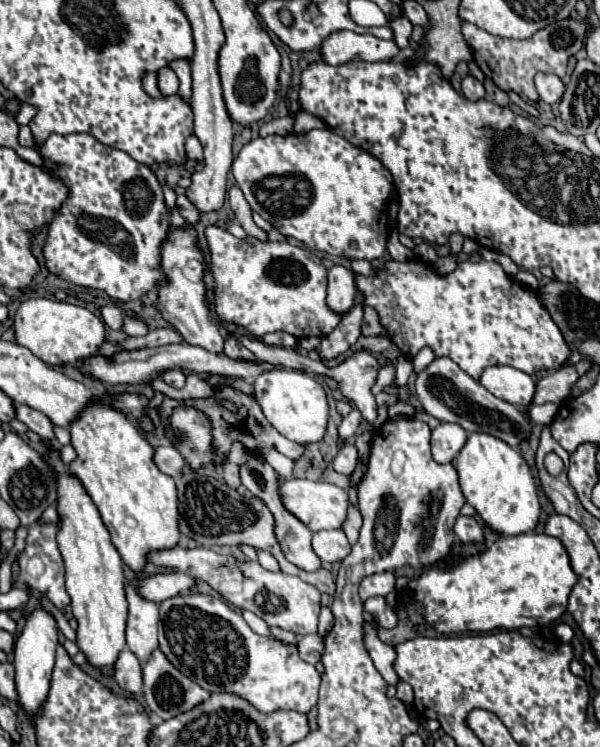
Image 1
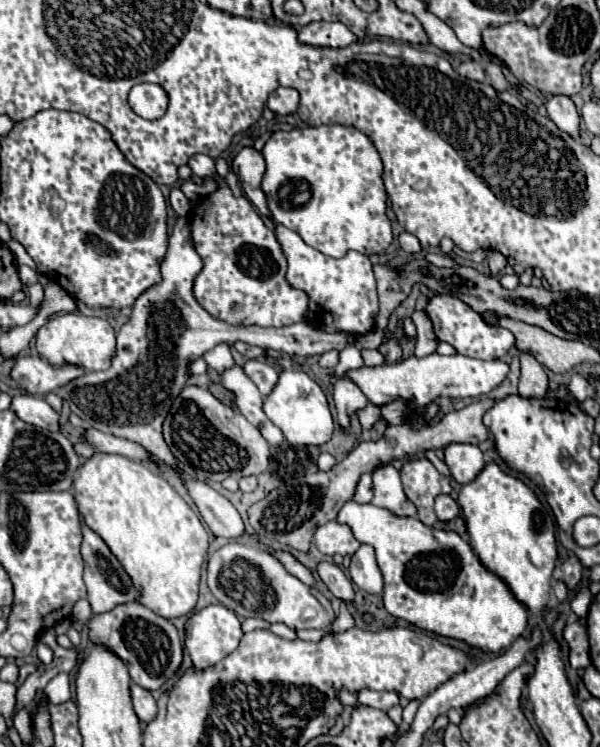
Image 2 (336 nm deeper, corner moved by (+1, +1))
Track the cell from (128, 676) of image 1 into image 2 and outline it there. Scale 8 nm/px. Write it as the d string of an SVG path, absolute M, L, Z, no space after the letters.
M133 683L131 685L131 697L133 697L133 707L135 707L137 717L141 721L145 721L145 723L153 721L155 715L157 715L157 703L155 703L153 695L147 689L143 689L137 683Z

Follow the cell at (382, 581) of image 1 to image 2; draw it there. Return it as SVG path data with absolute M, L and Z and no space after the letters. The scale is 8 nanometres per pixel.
M361 545L357 553L351 557L351 567L349 567L353 583L357 583L363 591L367 593L381 593L383 591L383 575L377 567L375 553L369 545Z

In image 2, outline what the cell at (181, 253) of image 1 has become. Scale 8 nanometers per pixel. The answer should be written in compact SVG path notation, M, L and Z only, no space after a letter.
M237 363L229 369L225 369L221 373L221 383L231 389L235 393L235 403L239 407L239 413L251 423L255 425L261 435L271 443L271 445L279 445L283 441L281 431L269 421L269 417L263 413L261 405L263 405L263 395L257 391L255 383L245 375L243 367L239 367Z

